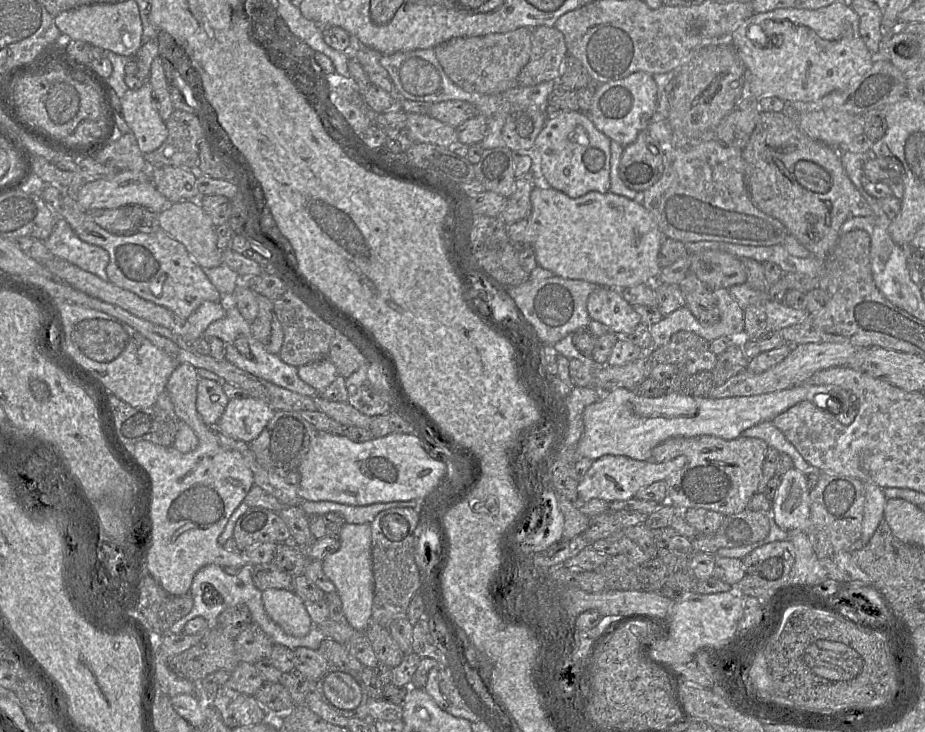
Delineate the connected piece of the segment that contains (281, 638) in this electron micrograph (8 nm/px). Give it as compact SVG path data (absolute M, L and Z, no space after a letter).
M209 564L201 568L194 576L190 594L193 598L193 607L191 611L181 619L179 619L167 633L184 633L185 624L195 618L203 617L209 623L215 623L217 617L226 608L244 604L248 607L252 621L256 623L272 640L273 643L282 644L291 649L306 647L318 650L322 641L326 638L318 627L313 627L311 631L304 637L295 637L287 634L279 625L277 625L267 614L262 601L262 591L259 590L252 579L251 567L244 566L242 568L221 567L216 564Z

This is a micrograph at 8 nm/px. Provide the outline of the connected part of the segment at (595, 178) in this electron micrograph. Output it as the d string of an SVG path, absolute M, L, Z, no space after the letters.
M567 111L556 116L548 116L533 147L529 149L537 183L546 182L570 198L578 198L590 191L608 192L610 142L611 139L595 127L588 114Z

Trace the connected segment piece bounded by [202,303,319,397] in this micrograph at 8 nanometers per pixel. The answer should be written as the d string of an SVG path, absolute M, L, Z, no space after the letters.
M233 303L226 304L226 314L223 318L211 323L203 332L203 338L219 338L226 347L226 360L236 367L269 381L282 388L309 397L318 396L315 388L305 383L298 376L298 368L282 361L278 354L269 353L264 345L256 340L251 334L251 323L246 321Z

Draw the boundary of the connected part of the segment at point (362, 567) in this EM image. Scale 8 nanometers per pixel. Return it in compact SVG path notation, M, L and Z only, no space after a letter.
M345 523L341 528L339 540L340 548L322 560L323 571L336 587L346 620L358 633L364 633L371 622L375 585L370 523Z

